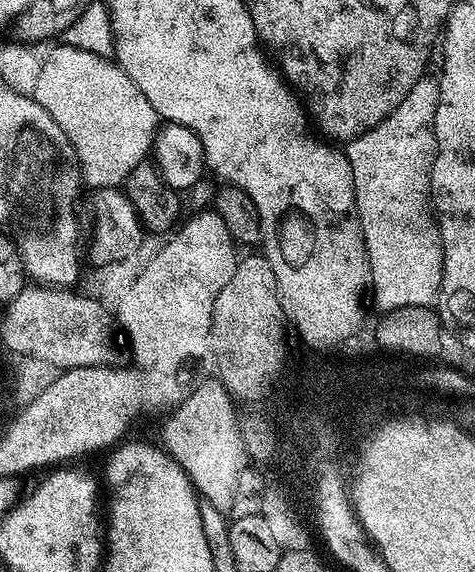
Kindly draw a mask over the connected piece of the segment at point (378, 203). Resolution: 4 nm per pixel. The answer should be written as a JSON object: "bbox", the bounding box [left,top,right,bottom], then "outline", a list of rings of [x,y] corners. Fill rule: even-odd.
{"bbox":[345,76,443,311],"outline":[[[424,76],[409,88],[405,100],[393,108],[393,112],[381,124],[377,124],[369,132],[352,138],[346,143],[345,153],[349,164],[353,168],[353,184],[355,185],[355,206],[359,209],[359,223],[363,229],[365,248],[369,256],[369,268],[371,269],[371,280],[369,283],[370,293],[375,293],[375,302],[380,306],[380,311],[396,310],[406,306],[431,306],[440,297],[443,289],[443,236],[441,233],[441,222],[437,217],[436,207],[433,205],[433,187],[431,184],[431,169],[435,163],[435,117],[437,116],[437,104],[439,103],[439,83],[434,77]]]}

